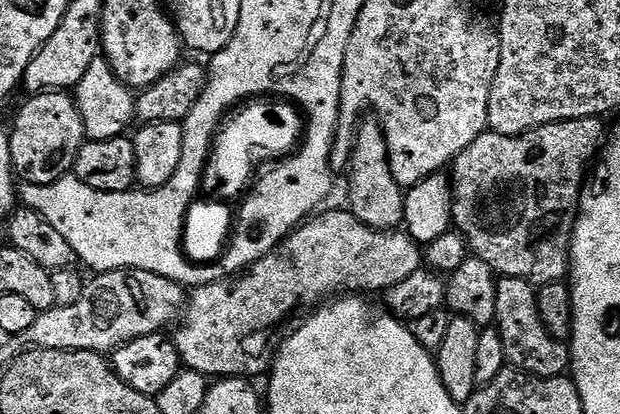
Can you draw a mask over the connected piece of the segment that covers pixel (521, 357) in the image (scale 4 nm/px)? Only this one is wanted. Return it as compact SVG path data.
M501 277L495 289L495 326L503 337L505 362L514 371L535 379L560 379L570 370L571 351L566 344L555 341L539 317L538 288L519 277Z

